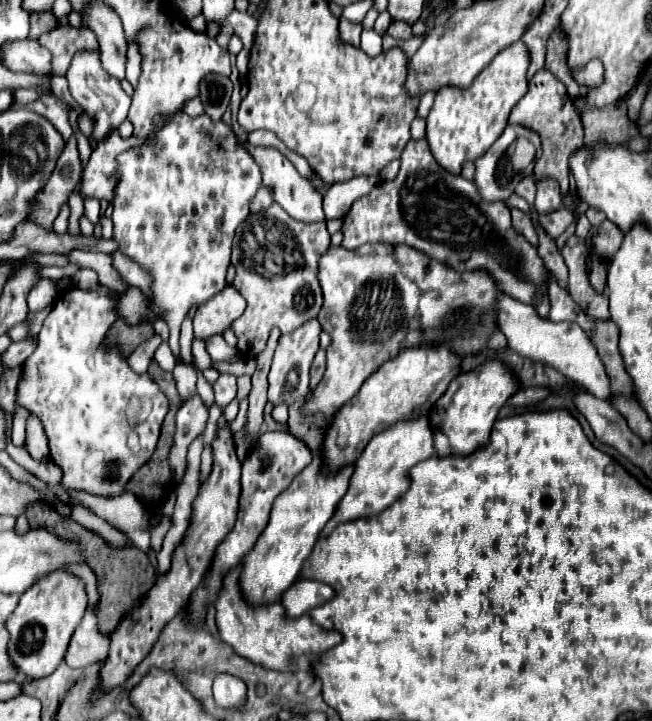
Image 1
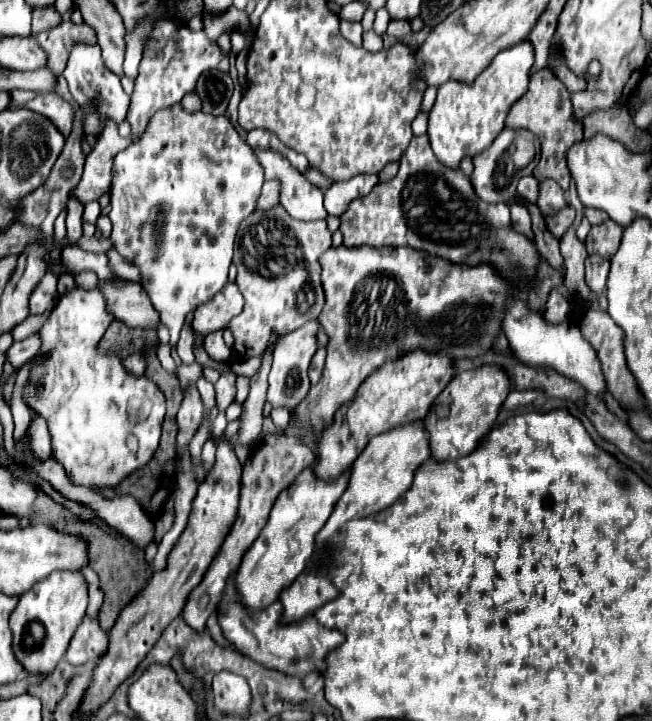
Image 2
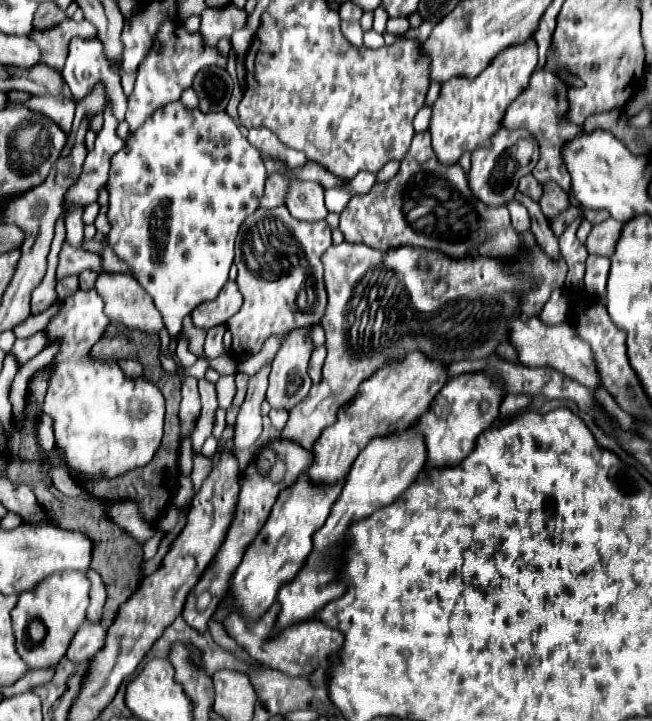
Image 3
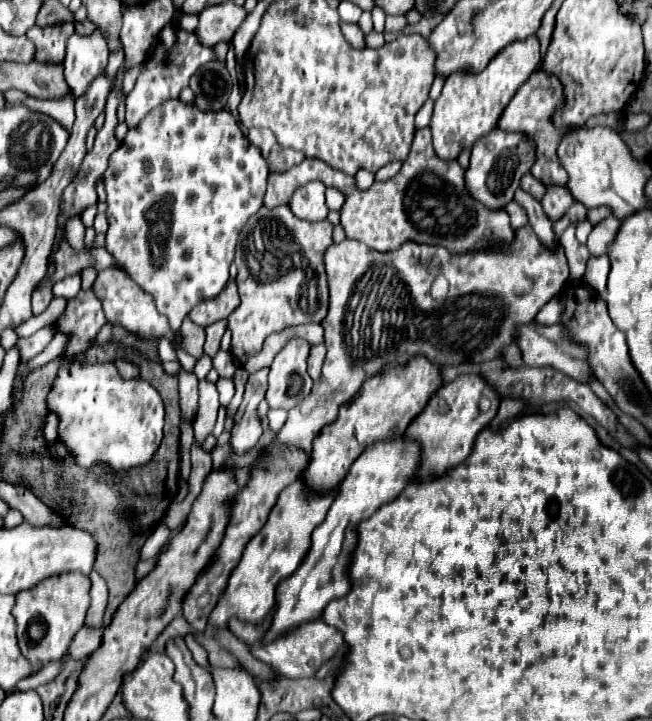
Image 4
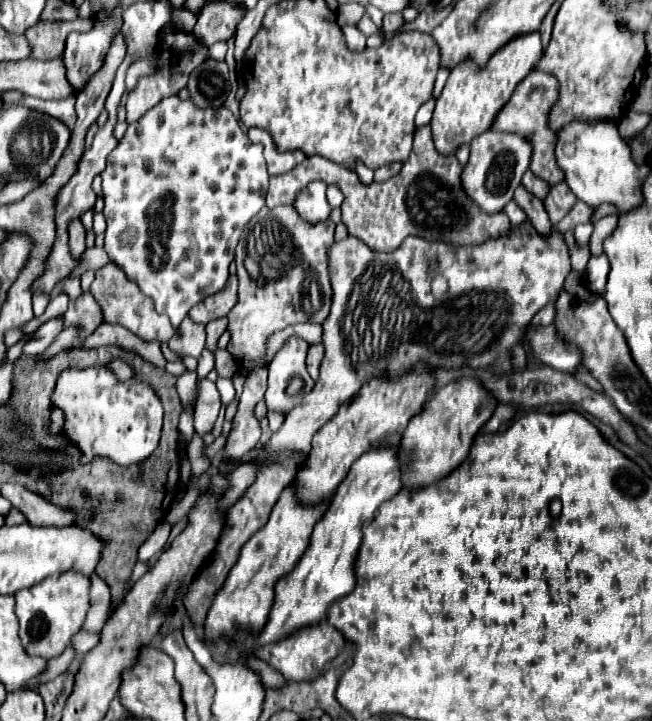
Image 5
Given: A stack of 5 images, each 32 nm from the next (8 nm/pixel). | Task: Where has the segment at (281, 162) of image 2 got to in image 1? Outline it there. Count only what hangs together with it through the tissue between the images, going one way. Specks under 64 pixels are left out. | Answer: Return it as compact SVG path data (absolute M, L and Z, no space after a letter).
M246 142L246 148L250 150L250 154L254 156L256 164L262 170L262 184L264 186L272 186L274 188L274 200L296 220L302 222L318 222L324 220L324 210L322 210L322 194L318 192L318 188L314 188L308 180L304 180L296 168L290 164L290 160L286 156L282 156L278 150L274 148L262 148L262 146L250 146Z

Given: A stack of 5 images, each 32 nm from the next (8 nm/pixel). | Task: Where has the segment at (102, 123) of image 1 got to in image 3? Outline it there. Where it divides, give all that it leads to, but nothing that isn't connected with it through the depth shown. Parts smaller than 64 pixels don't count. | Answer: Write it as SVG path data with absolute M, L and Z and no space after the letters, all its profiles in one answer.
M94 36L90 40L80 40L80 38L72 38L70 40L70 46L68 46L68 58L66 58L66 64L64 64L64 70L62 70L62 76L74 96L74 100L82 100L90 90L92 86L102 80L106 84L106 96L108 100L114 102L114 116L118 118L118 122L125 120L126 114L126 96L122 92L122 86L120 86L120 76L116 72L110 72L108 68L108 60L104 60L104 46L100 44L100 38Z

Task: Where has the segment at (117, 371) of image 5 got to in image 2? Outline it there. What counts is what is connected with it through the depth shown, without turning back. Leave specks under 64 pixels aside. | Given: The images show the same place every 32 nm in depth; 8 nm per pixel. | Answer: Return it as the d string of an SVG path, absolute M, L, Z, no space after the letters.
M132 354L132 356L124 358L122 366L126 368L126 372L130 372L134 376L142 376L144 374L144 358L140 354Z

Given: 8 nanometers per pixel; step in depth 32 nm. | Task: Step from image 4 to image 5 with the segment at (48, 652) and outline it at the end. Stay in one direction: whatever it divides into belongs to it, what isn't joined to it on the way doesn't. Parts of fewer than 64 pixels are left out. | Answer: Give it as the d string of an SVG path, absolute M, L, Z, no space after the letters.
M60 572L16 594L16 616L20 620L20 640L24 644L24 650L30 656L40 656L50 660L64 652L64 648L68 646L72 636L80 630L86 618L90 606L88 588L90 588L88 576L80 572Z

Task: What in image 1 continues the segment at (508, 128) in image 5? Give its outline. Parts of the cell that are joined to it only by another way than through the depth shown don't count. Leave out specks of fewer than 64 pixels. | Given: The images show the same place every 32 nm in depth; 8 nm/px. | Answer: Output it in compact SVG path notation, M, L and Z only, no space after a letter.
M546 68L538 70L530 80L526 96L520 98L516 108L512 108L512 116L508 118L508 124L518 124L524 128L530 128L542 138L544 158L540 158L536 162L534 178L536 180L554 178L560 184L562 194L566 194L568 192L568 174L570 174L568 156L572 150L576 150L584 144L582 122L580 122L580 116L572 104L570 94L566 92L566 86L550 70L546 70Z

